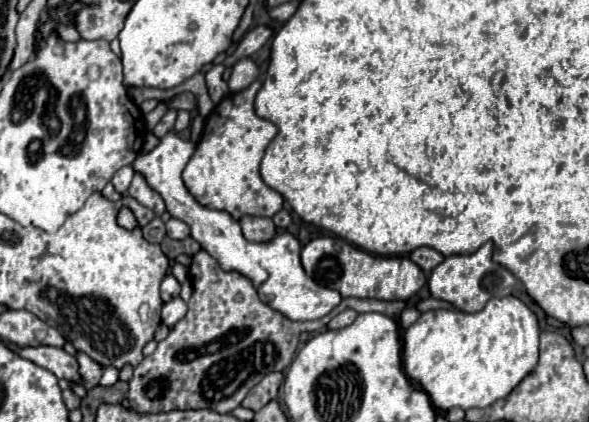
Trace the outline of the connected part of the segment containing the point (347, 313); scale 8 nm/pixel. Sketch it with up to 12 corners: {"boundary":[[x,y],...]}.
{"boundary":[[343,310],[329,322],[329,328],[345,328],[357,318],[355,310]]}

